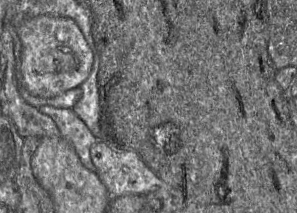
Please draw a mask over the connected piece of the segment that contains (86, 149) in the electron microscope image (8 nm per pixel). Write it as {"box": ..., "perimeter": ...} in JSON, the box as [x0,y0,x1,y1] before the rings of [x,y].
{"box":[37,105,97,172],"perimeter":[[[48,105],[41,106],[37,110],[53,120],[60,135],[74,147],[83,166],[91,172],[96,172],[90,157],[90,148],[97,142],[97,138],[73,110]]]}

